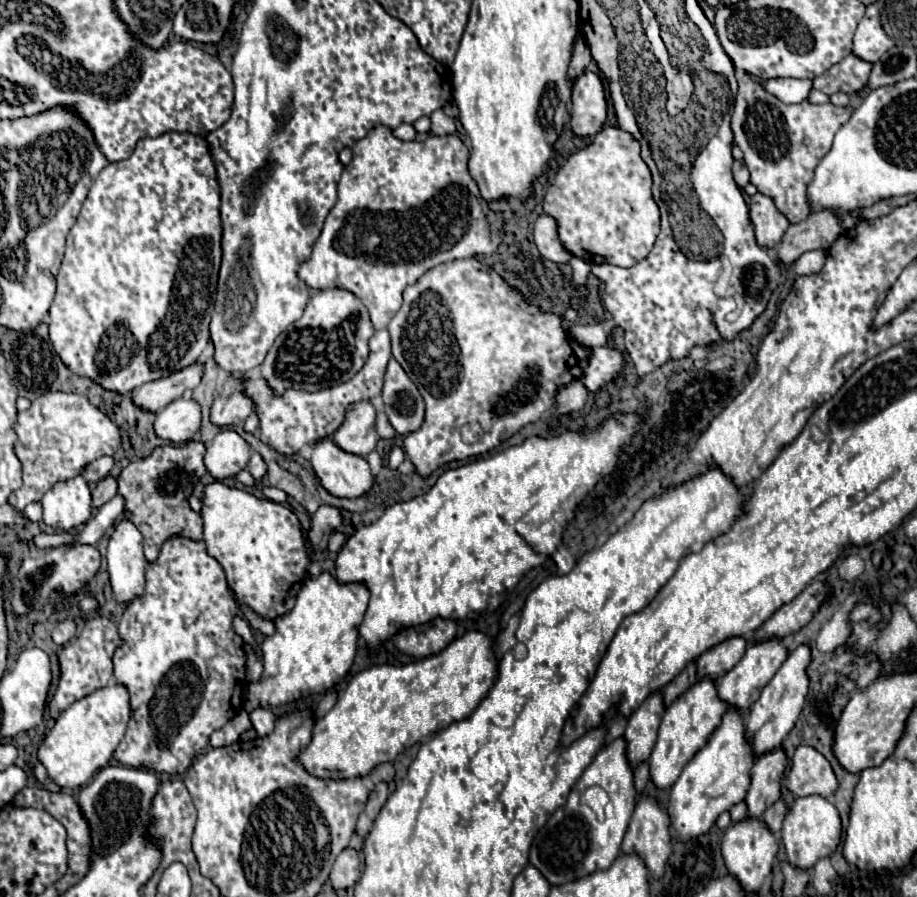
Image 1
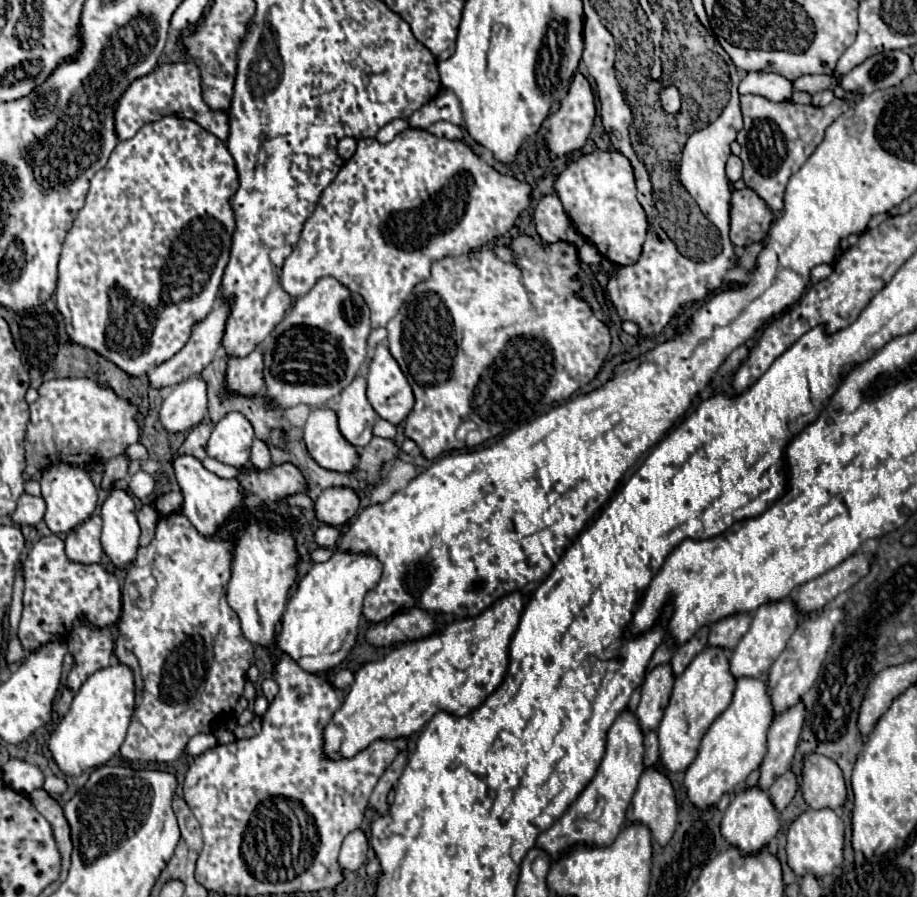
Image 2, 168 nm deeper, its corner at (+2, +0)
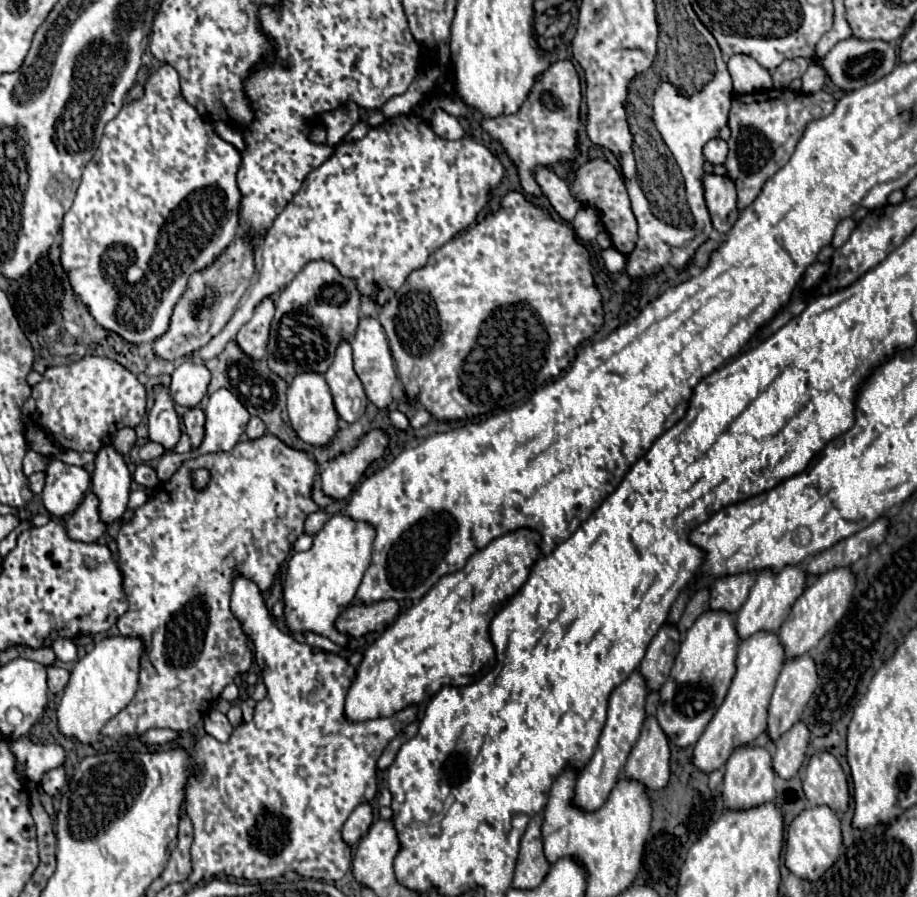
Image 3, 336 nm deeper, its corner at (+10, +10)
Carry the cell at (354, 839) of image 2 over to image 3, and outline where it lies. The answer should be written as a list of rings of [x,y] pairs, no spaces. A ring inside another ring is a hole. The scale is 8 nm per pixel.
[[[360,804],[354,808],[354,812],[350,814],[350,818],[346,820],[344,828],[342,828],[342,838],[346,840],[346,844],[354,846],[372,826],[374,822],[374,810],[370,804]]]

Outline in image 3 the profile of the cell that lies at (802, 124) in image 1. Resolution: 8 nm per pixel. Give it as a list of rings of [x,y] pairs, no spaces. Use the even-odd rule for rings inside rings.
[[[764,90],[754,94],[742,94],[732,100],[728,126],[732,136],[728,140],[728,158],[724,162],[728,178],[738,190],[738,210],[748,208],[760,194],[766,178],[776,174],[794,152],[794,146],[804,134],[808,122],[824,118],[836,106],[836,100],[820,90],[816,94],[802,94],[790,90]]]

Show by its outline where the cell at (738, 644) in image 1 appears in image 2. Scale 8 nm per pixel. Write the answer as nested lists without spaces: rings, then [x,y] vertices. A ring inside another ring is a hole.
[[[738,614],[738,616],[730,616],[726,620],[712,624],[710,634],[708,634],[708,646],[722,648],[726,652],[734,650],[740,638],[748,632],[750,622],[752,618],[748,614]]]

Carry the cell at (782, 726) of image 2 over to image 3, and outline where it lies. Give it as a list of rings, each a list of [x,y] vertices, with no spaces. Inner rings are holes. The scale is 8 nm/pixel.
[[[802,654],[796,658],[790,658],[784,662],[784,668],[778,676],[772,700],[770,700],[770,716],[768,716],[768,732],[772,740],[778,740],[794,722],[800,720],[802,710],[806,708],[806,702],[812,698],[814,690],[818,686],[818,668],[810,654]]]

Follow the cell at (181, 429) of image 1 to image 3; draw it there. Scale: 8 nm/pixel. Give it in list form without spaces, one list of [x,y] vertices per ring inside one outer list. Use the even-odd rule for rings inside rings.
[[[184,362],[174,370],[170,390],[176,404],[194,408],[204,398],[208,384],[210,384],[210,370],[204,364]]]

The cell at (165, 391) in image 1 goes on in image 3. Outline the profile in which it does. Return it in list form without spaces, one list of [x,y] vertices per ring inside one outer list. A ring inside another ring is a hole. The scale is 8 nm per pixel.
[[[246,232],[238,238],[234,238],[234,242],[230,242],[226,246],[226,250],[208,268],[190,274],[186,292],[174,306],[168,330],[160,338],[156,338],[152,344],[156,356],[160,356],[164,360],[176,360],[176,358],[188,356],[188,354],[200,350],[202,346],[206,346],[232,318],[240,298],[252,284],[254,272],[256,272],[254,244],[252,244],[250,234]]]

